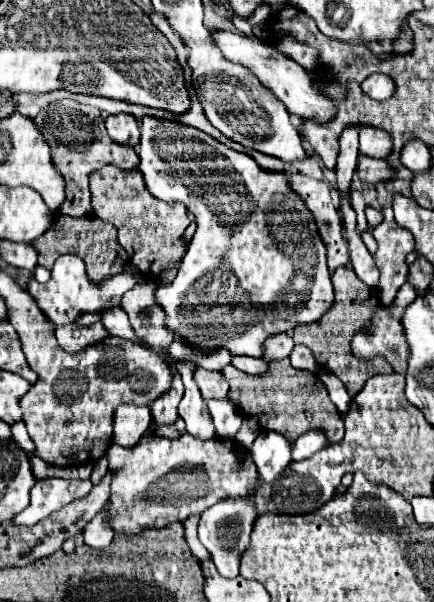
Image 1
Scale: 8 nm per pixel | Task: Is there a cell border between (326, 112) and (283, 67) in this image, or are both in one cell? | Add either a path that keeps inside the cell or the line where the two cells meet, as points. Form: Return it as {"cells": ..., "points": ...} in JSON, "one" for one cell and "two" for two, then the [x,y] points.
{"cells":"one","points":[[298,91]]}

